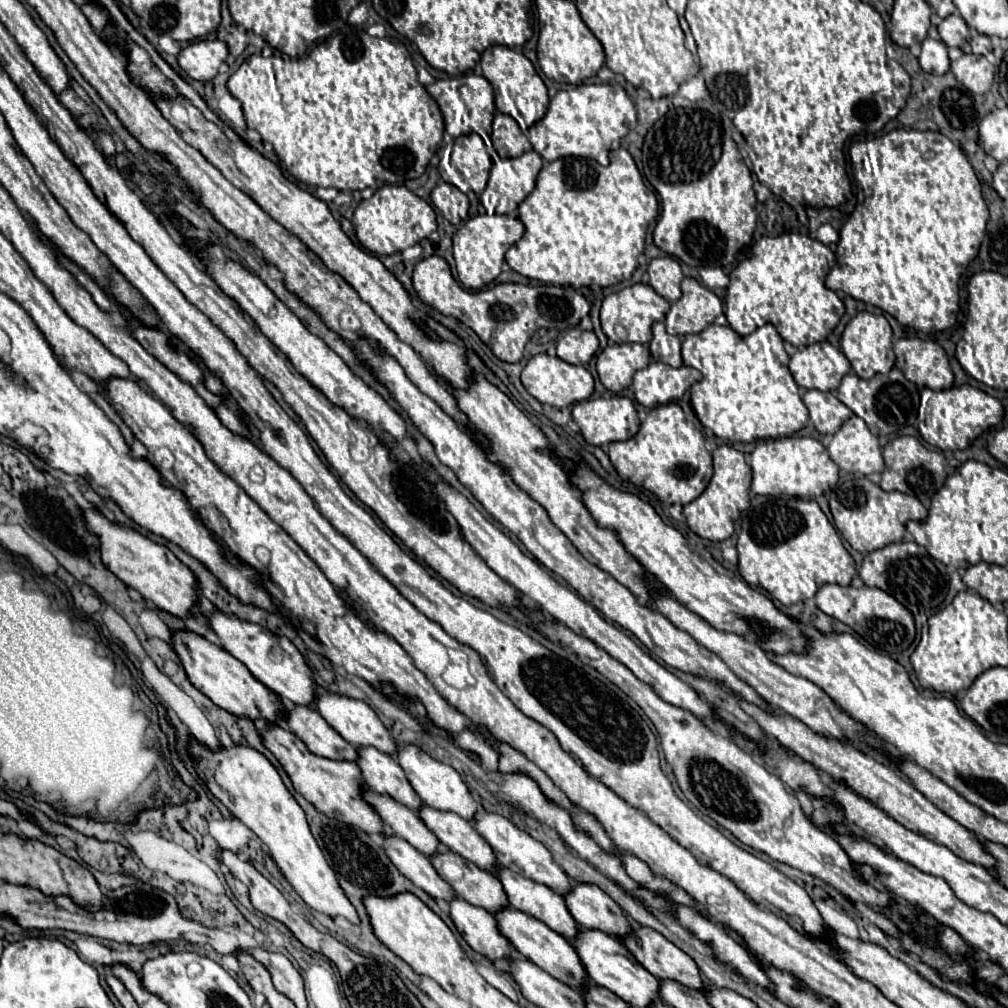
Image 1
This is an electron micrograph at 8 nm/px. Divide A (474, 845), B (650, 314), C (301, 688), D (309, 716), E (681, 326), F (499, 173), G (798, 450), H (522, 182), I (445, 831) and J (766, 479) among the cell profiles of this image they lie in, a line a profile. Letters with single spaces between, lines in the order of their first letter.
A I
B
C
D
E
F H
G J

